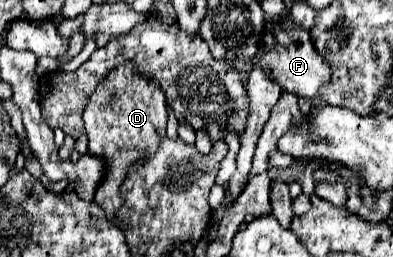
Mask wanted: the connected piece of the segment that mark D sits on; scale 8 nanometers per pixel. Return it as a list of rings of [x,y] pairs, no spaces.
[[[128,62],[128,64],[120,64],[118,68],[114,68],[108,76],[108,80],[104,80],[104,84],[100,84],[96,88],[96,92],[92,94],[90,98],[90,104],[86,106],[84,110],[84,126],[86,126],[86,134],[88,134],[88,152],[92,156],[100,156],[104,160],[104,178],[96,190],[96,196],[94,200],[104,208],[108,220],[120,228],[126,228],[118,218],[116,218],[116,212],[122,208],[124,200],[122,200],[122,194],[120,194],[120,184],[122,180],[126,178],[128,174],[128,168],[144,158],[152,158],[154,152],[158,150],[158,144],[162,138],[166,138],[166,118],[168,118],[168,112],[166,112],[166,102],[164,102],[164,92],[158,88],[156,82],[152,80],[146,80],[144,76],[138,76],[134,66]]]

